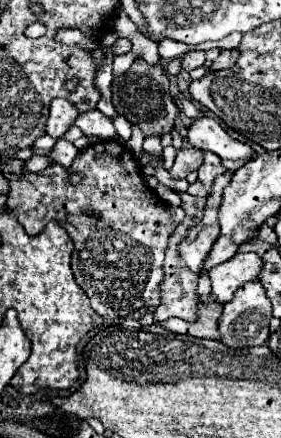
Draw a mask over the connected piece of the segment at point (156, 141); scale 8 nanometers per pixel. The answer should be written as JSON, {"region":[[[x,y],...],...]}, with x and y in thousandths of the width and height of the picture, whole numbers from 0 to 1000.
{"region":[[[552,308],[512,315],[505,338],[520,347],[548,349],[548,354],[577,354],[573,313]]]}

